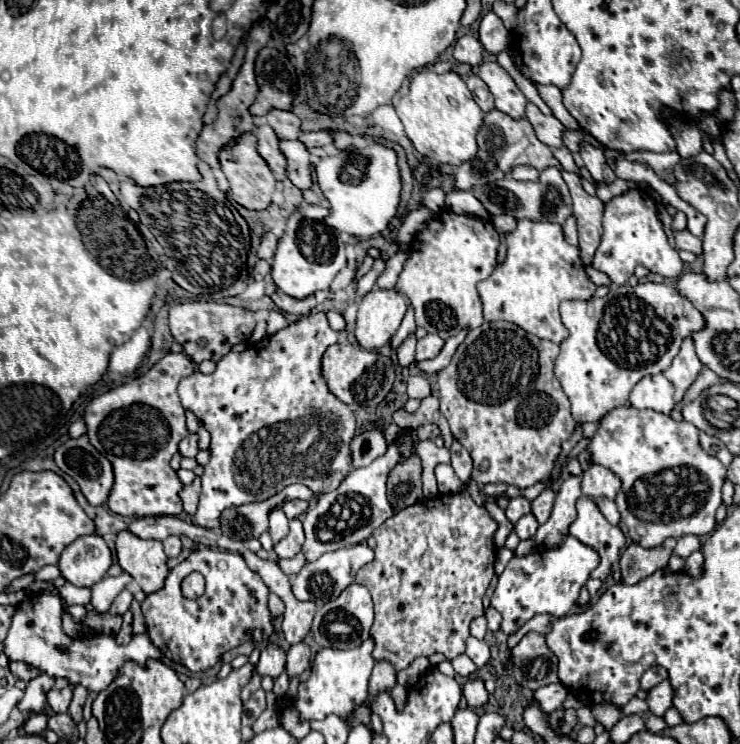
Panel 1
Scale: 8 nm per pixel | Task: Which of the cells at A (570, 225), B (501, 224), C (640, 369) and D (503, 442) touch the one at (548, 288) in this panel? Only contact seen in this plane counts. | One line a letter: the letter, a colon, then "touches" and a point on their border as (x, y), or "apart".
A: touches (565, 238)
B: touches (513, 230)
C: touches (563, 320)
D: touches (524, 329)

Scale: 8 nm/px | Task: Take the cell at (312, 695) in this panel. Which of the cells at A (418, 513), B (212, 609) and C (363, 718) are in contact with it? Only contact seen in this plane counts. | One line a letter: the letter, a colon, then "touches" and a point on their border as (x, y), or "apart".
A: touches (373, 648)
B: apart
C: touches (355, 708)

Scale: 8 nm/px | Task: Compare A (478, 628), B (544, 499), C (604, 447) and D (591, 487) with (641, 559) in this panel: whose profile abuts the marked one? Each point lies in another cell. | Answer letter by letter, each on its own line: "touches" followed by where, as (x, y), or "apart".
A: apart
B: apart
C: touches (653, 546)
D: apart

